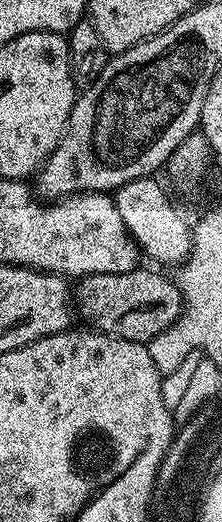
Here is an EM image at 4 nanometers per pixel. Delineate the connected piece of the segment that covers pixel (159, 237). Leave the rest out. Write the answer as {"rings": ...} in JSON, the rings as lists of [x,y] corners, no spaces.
{"rings":[[[157,178],[133,179],[113,192],[112,198],[116,209],[120,209],[120,217],[124,217],[124,225],[128,233],[138,244],[141,254],[158,263],[185,263],[190,255],[192,227],[186,219],[170,204],[166,196],[167,188],[157,183]]]}

